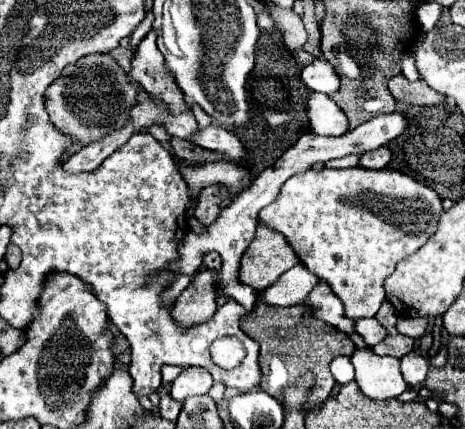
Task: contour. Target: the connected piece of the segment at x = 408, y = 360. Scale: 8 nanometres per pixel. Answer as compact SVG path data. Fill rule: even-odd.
M407 354L401 358L401 374L409 386L421 384L427 378L427 372L429 372L427 358L417 354Z

